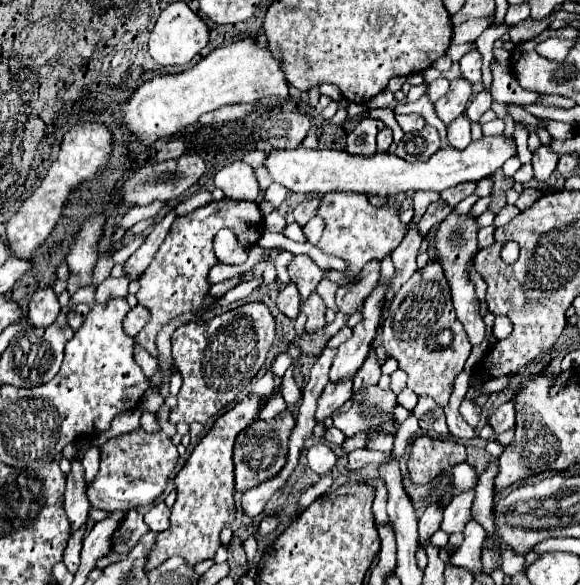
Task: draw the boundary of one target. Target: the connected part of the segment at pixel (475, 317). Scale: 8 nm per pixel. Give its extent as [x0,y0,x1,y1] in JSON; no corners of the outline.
[434,211,486,345]

